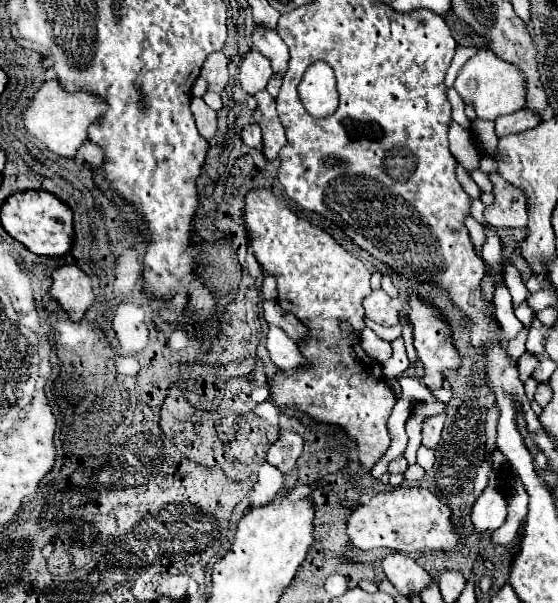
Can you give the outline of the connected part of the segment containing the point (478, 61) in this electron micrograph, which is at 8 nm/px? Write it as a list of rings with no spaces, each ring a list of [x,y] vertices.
[[[480,50],[460,68],[454,88],[462,96],[464,104],[474,106],[478,118],[484,120],[496,120],[498,116],[512,114],[524,108],[524,94],[526,94],[524,72],[518,66],[512,66],[510,62],[502,62],[502,58],[498,58],[490,50]]]

